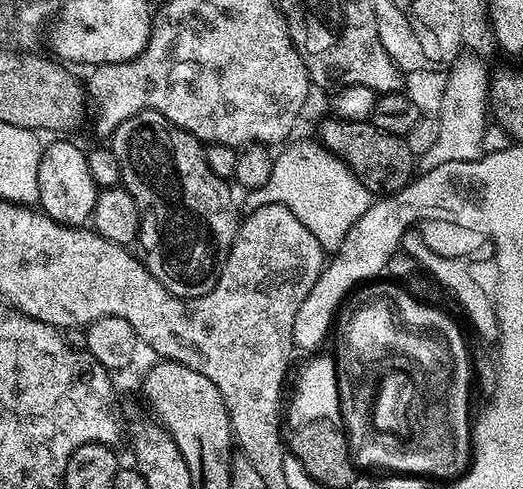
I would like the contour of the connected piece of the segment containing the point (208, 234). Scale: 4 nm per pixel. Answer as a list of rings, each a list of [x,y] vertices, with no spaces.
[[[142,110],[129,116],[110,135],[109,149],[117,156],[117,164],[121,164],[121,185],[133,196],[139,209],[137,247],[143,266],[173,296],[186,299],[205,296],[217,284],[223,262],[235,243],[240,219],[235,218],[231,190],[227,187],[230,185],[209,168],[204,143],[174,126],[161,112]]]

